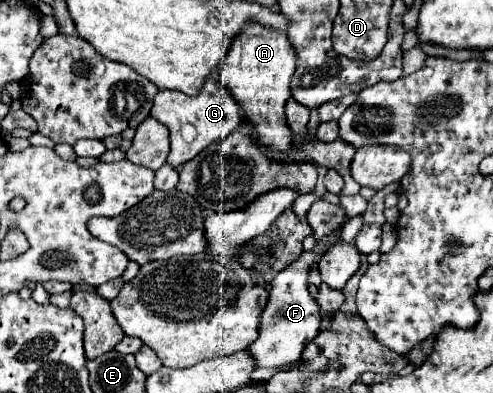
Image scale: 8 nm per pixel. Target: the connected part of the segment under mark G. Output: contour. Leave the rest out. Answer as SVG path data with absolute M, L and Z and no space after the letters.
M217 71L207 77L201 91L193 97L179 93L179 91L169 91L169 89L159 91L155 101L153 101L151 115L169 127L171 153L167 157L167 163L173 167L187 163L189 159L199 155L209 143L213 143L219 137L225 137L227 133L235 131L241 123L239 103L235 101L235 97L231 97L231 93L227 93L227 89L223 89L223 85L219 85L219 73Z

